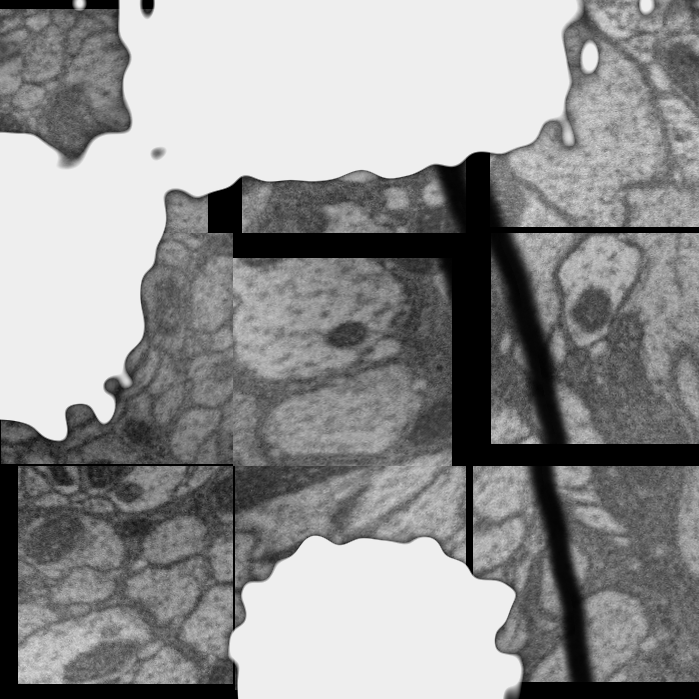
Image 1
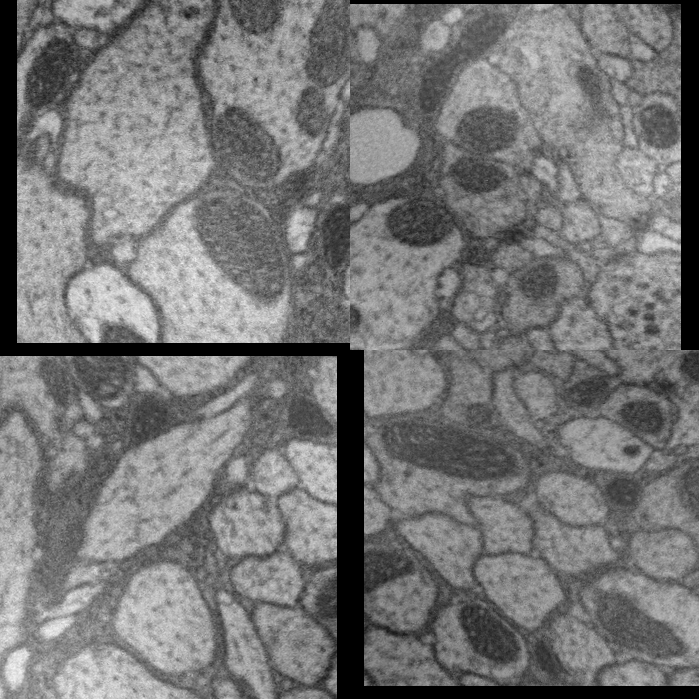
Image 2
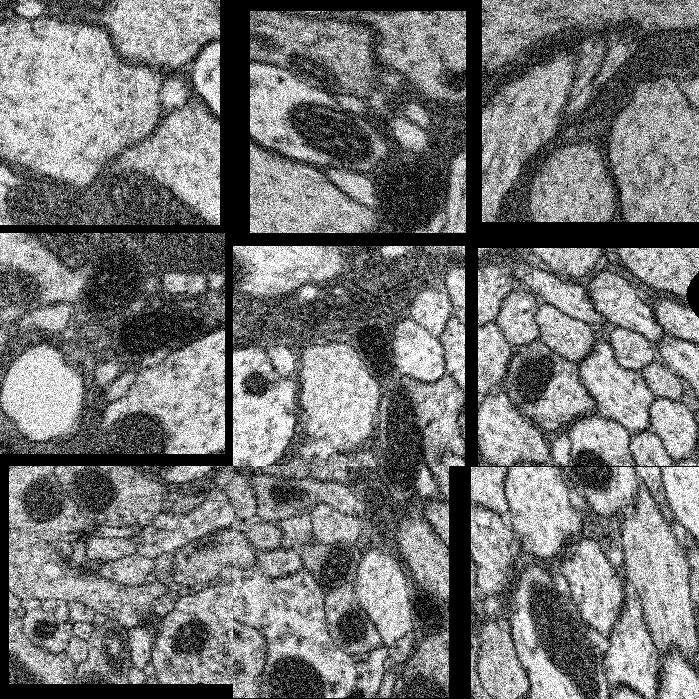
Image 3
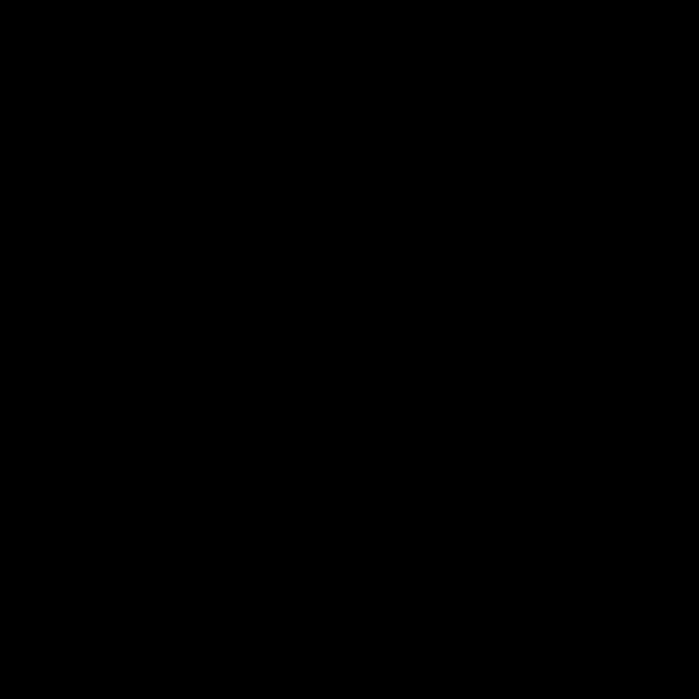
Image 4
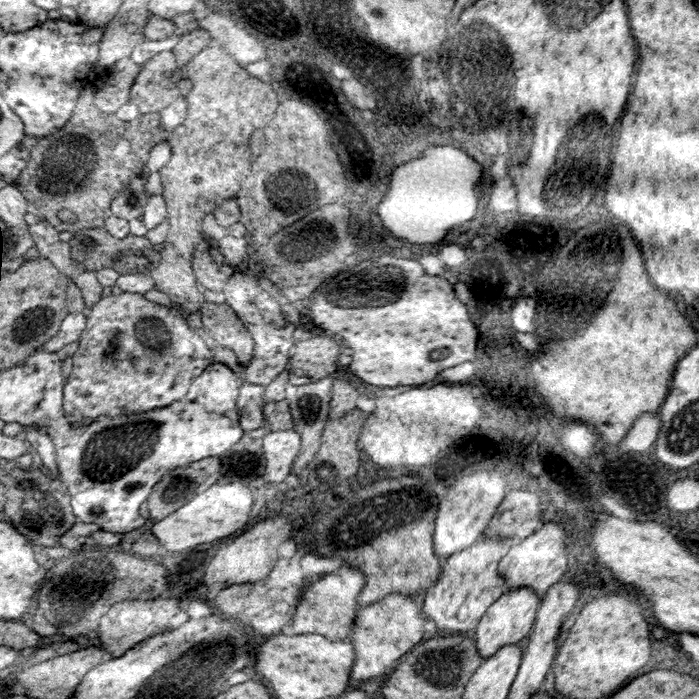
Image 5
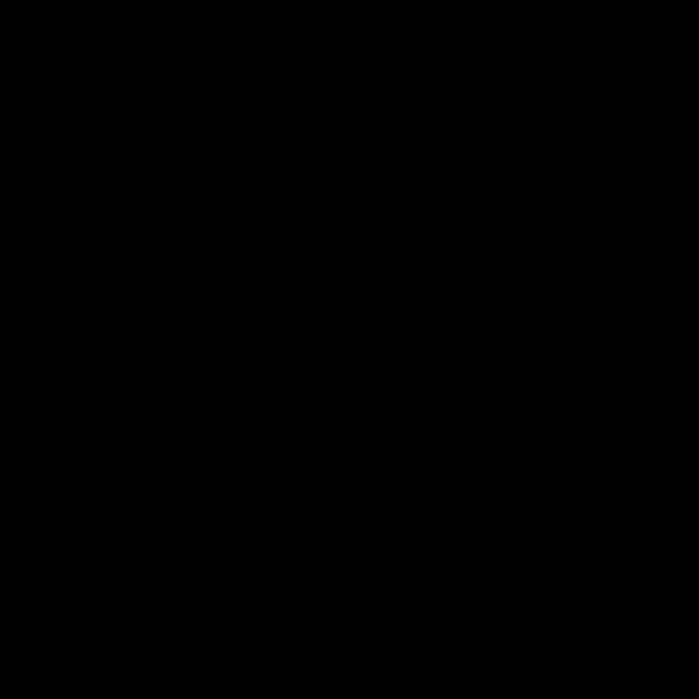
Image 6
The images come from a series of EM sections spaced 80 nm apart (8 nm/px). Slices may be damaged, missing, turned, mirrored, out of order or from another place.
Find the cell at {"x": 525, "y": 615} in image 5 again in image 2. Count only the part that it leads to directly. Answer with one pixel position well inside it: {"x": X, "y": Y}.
{"x": 278, "y": 580}

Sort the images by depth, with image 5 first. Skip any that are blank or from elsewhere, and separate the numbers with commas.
5, 3, 2, 1

